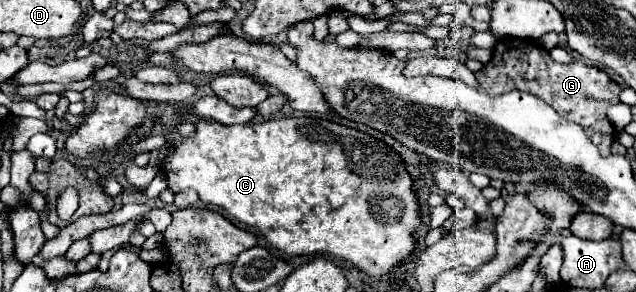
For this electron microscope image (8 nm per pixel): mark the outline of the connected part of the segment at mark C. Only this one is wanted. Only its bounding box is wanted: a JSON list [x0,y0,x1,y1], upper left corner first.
[162,116,420,276]

